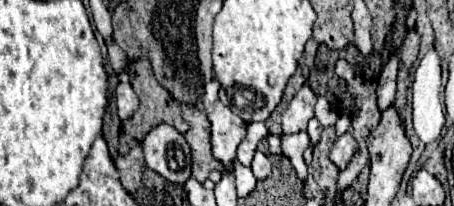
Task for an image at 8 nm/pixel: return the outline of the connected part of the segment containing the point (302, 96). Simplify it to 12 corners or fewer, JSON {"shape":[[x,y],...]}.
{"shape":[[303,84],[283,112],[283,134],[307,130],[317,96]]}

